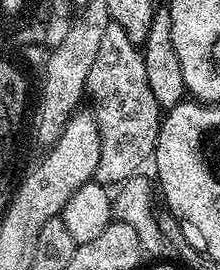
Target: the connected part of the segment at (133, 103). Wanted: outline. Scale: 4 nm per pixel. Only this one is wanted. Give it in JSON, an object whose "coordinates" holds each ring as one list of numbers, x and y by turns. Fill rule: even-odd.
{"coordinates":[[111,23,107,31,103,31,103,44,91,66,87,91,91,97,93,95,93,109,101,131,101,154,95,180,106,187,117,187,138,176,141,168,152,162,163,116,161,104,147,84,143,52,127,39,123,27]]}

